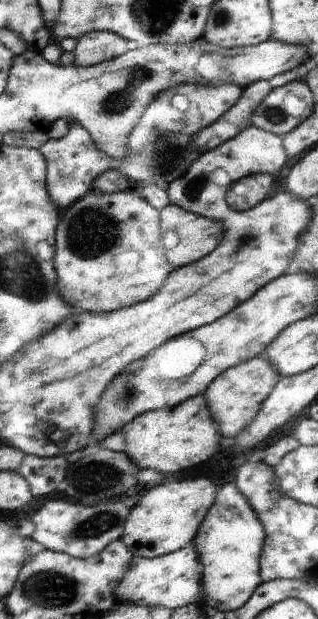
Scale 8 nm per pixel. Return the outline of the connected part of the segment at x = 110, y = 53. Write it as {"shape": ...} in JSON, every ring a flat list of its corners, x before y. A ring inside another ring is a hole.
{"shape":[[91,31,77,39,73,65,88,67,115,59,127,52,127,40,109,31]]}

